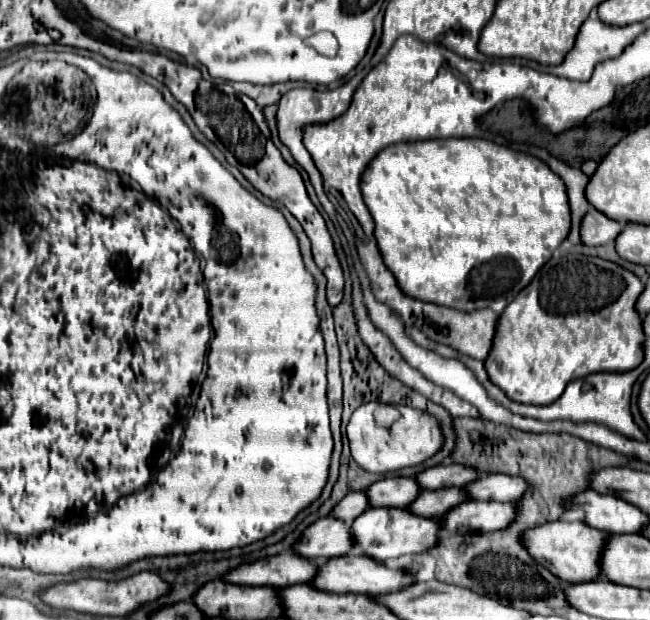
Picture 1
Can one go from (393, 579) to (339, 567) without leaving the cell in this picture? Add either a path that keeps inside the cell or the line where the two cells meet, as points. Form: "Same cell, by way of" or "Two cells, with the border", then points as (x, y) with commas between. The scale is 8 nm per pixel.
Same cell, by way of (366, 572)

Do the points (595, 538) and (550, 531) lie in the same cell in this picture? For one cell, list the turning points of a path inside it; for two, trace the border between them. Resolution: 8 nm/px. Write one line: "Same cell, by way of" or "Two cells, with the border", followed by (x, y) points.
Same cell, by way of (566, 536)

